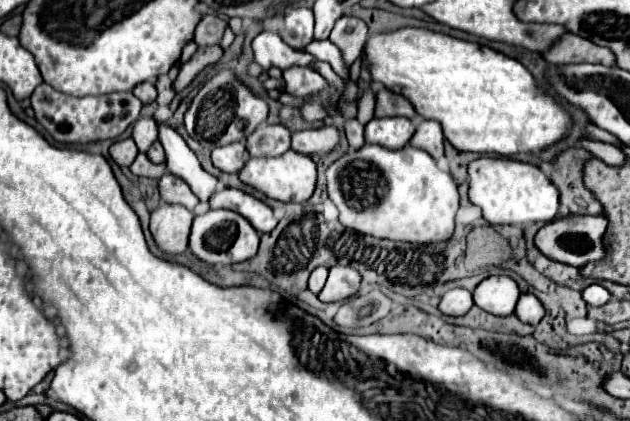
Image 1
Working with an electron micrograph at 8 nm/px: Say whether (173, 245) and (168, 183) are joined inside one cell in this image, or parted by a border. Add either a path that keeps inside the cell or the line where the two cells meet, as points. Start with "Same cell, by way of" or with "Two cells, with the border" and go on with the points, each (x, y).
Two cells, with the border (161, 202), (183, 205), (184, 207), (186, 207), (186, 209), (196, 212)

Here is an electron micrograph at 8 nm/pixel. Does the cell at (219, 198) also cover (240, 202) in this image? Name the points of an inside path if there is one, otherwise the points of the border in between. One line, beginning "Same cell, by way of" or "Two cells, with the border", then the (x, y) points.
Same cell, by way of (230, 196)

